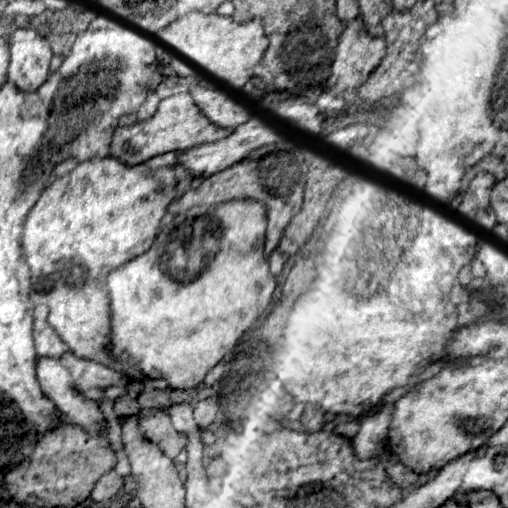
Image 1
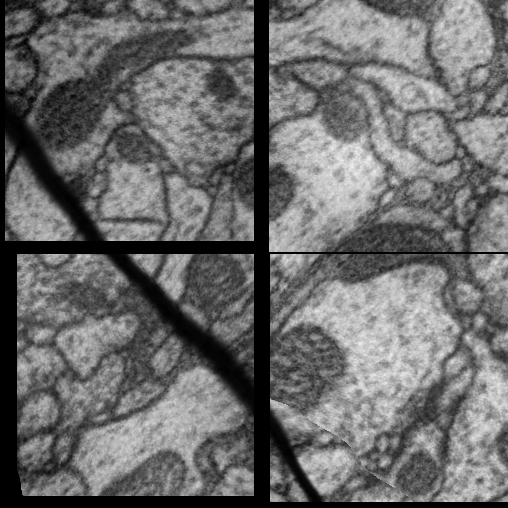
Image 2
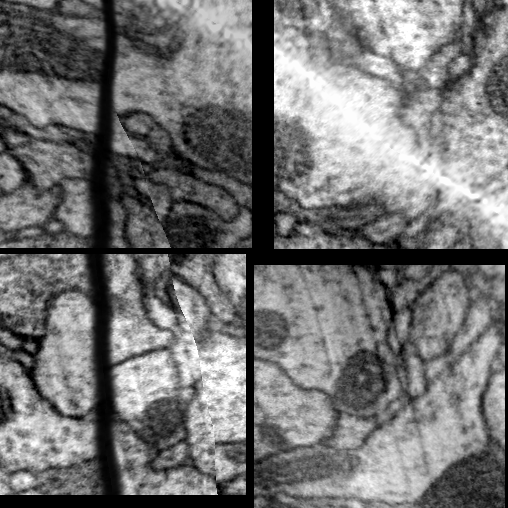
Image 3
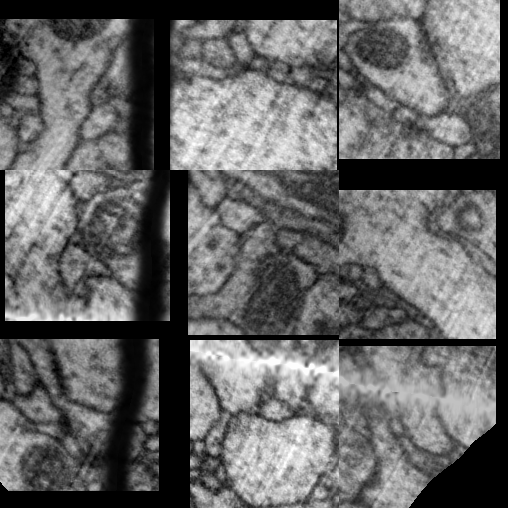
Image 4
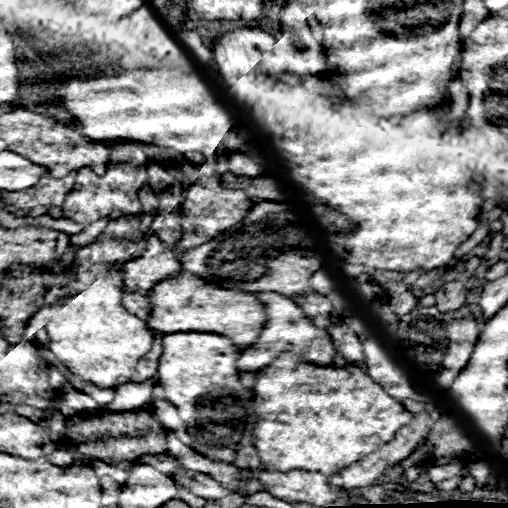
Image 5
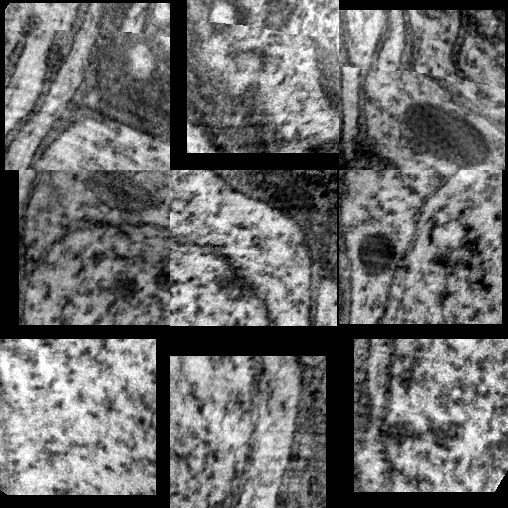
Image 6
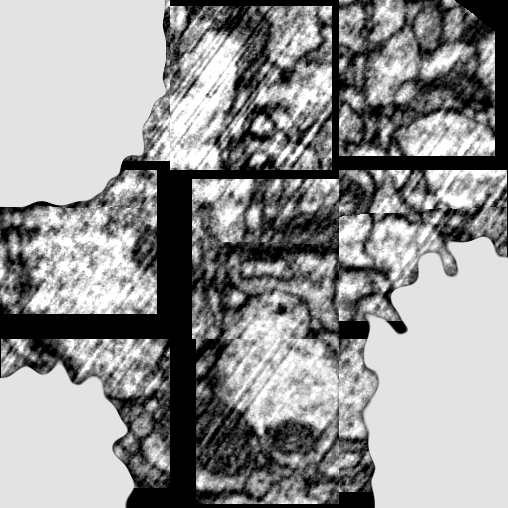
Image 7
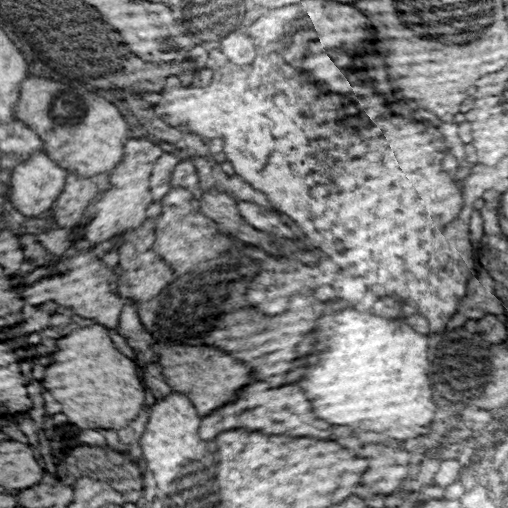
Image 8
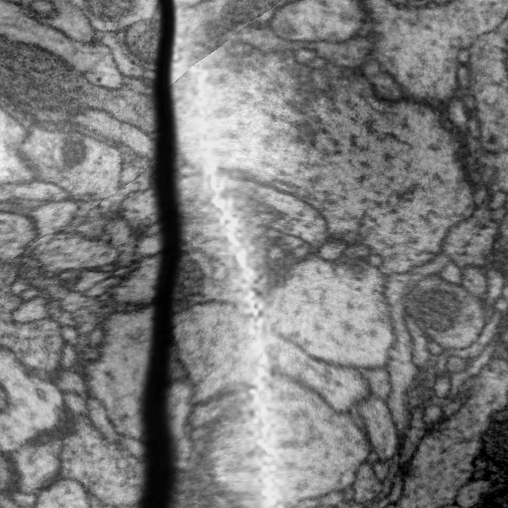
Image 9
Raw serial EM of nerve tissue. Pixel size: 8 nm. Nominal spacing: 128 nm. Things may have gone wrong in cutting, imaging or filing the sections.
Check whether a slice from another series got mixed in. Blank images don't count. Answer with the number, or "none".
6

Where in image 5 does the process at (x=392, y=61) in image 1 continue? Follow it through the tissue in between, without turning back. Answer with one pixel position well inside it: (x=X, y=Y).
(x=52, y=144)

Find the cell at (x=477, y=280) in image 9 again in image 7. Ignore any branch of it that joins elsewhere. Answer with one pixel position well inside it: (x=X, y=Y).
(x=141, y=423)

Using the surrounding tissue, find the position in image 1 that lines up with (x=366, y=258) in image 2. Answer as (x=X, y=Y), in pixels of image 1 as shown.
(x=257, y=366)

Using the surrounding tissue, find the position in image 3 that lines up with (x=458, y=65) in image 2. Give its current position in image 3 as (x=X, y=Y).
(x=489, y=376)

